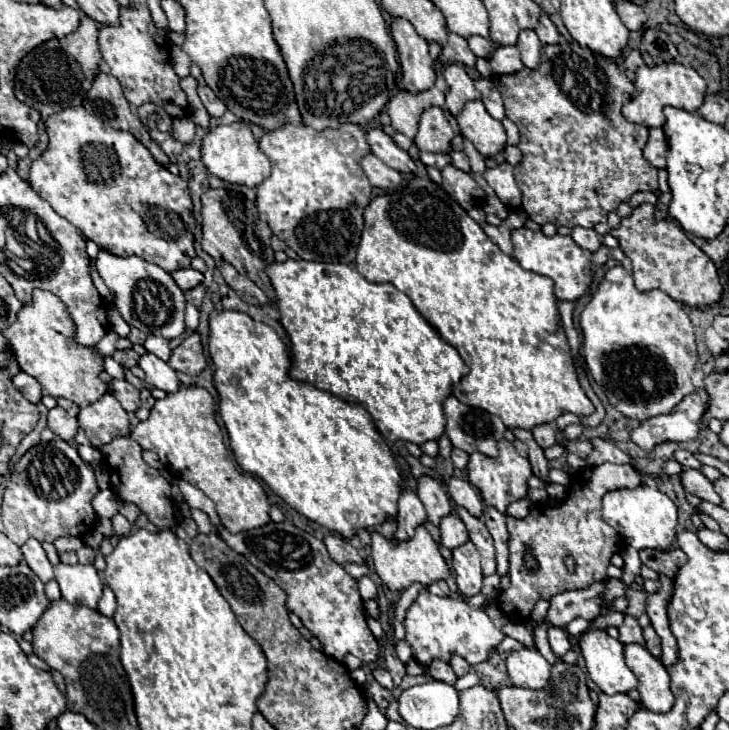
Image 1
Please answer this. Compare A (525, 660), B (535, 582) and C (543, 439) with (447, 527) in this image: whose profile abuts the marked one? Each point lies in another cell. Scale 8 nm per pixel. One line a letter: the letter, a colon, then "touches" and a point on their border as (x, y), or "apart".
A: apart
B: apart
C: apart

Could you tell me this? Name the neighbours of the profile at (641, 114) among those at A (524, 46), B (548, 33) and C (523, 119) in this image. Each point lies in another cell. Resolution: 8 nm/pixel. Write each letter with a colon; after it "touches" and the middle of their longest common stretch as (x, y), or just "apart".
A: apart
B: apart
C: touches (625, 117)

